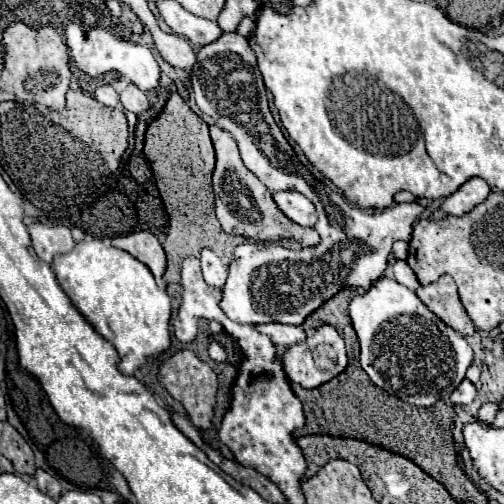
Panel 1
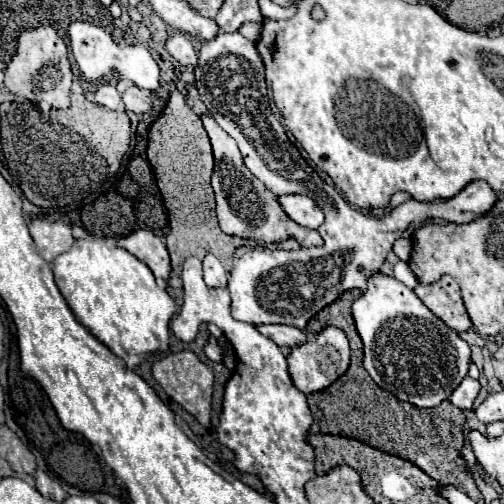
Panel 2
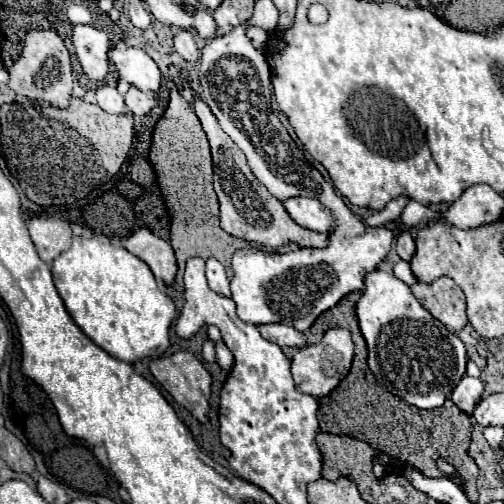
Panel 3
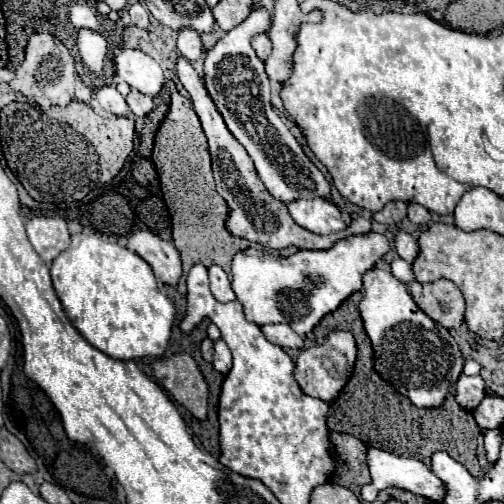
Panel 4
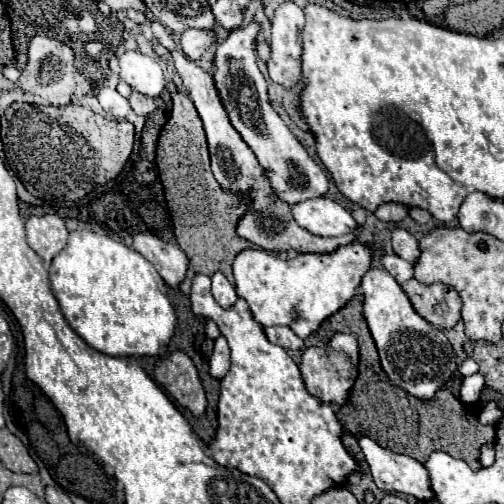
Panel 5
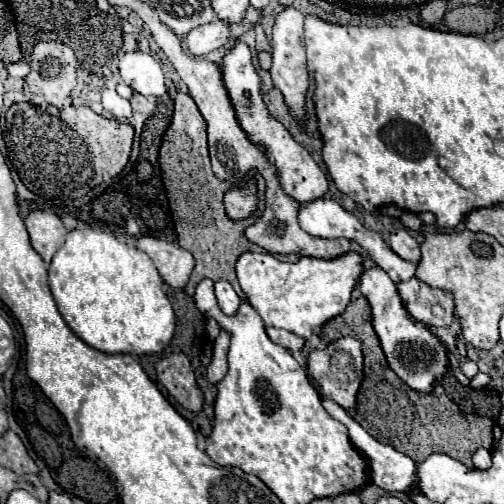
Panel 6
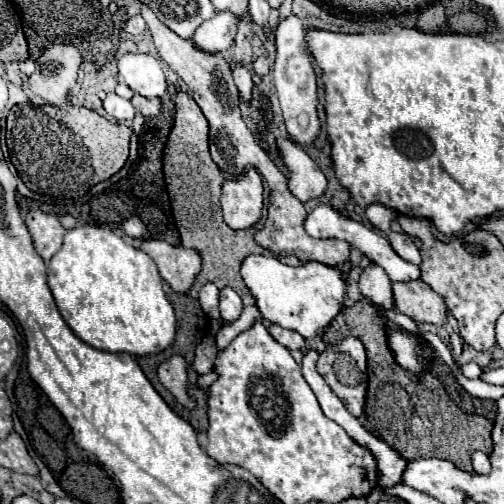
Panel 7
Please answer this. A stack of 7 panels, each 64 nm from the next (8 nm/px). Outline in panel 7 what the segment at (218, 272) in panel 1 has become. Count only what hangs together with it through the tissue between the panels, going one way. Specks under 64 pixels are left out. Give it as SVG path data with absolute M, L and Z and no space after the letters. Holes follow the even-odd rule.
M232 288L220 290L220 318L226 324L238 320L238 316L242 314L242 308L244 308L242 300L240 300L240 296Z

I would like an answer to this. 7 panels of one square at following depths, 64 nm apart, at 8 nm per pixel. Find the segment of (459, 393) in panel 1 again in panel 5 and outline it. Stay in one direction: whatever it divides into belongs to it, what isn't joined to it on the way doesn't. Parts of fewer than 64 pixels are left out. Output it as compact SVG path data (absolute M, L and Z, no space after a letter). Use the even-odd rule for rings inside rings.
M474 374L474 376L464 378L464 380L462 380L462 388L460 388L462 402L464 402L464 404L474 404L474 402L478 402L482 388L484 388L484 376L482 376L482 374Z

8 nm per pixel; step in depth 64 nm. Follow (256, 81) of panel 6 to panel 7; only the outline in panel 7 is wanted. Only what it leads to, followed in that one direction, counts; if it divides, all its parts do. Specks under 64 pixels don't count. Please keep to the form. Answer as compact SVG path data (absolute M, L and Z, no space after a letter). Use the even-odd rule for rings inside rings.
M234 66L232 72L234 72L234 82L240 90L240 96L244 100L250 100L252 98L252 76L250 76L250 72L242 66ZM282 138L276 144L282 164L286 166L290 178L288 188L300 200L308 202L312 198L320 198L322 190L326 190L326 178L322 170L312 162L312 158L304 152L304 148L296 146L292 140Z

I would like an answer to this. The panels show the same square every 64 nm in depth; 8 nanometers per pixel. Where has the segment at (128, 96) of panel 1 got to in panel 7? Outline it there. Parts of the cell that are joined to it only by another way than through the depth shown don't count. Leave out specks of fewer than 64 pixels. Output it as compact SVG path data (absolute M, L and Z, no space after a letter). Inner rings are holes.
M134 94L132 106L136 108L136 112L140 112L140 114L144 114L144 116L158 116L158 114L160 114L160 102L158 102L158 100L142 98L140 94Z

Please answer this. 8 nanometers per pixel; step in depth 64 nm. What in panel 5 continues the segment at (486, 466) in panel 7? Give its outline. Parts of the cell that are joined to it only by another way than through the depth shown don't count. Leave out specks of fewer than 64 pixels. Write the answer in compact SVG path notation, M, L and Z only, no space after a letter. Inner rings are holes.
M486 444L480 448L480 456L478 456L480 466L492 466L494 464L494 444Z

